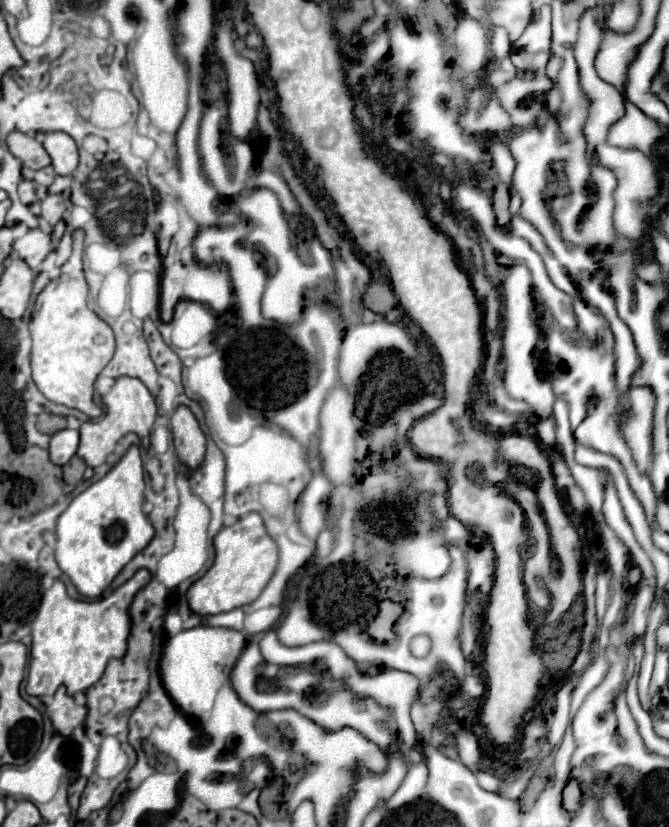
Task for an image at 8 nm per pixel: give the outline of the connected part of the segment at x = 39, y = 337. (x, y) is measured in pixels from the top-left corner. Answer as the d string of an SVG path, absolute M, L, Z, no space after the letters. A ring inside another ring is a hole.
M76 230L72 236L74 250L70 260L62 266L62 274L56 280L50 280L36 296L36 304L30 318L30 331L29 324L28 327L19 324L16 329L16 321L10 322L15 362L12 378L14 371L16 378L22 370L28 369L38 390L48 400L64 404L68 408L76 408L90 418L98 418L102 410L92 402L94 380L114 356L116 344L112 328L104 320L100 320L88 306L90 290L82 268L84 232Z

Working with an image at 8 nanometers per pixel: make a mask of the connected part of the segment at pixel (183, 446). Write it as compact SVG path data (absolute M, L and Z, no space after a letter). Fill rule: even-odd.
M178 406L172 414L170 428L172 428L174 448L180 464L184 464L188 470L200 468L206 454L206 438L194 414L188 408Z

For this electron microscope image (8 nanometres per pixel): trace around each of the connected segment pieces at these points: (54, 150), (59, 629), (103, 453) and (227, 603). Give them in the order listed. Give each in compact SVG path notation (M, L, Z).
M48 132L44 140L44 150L52 158L52 166L60 176L72 176L78 166L76 142L64 132Z
M138 570L120 588L102 596L100 600L72 600L66 594L66 586L56 580L42 596L40 608L32 622L32 648L30 648L30 672L26 692L30 696L52 696L58 686L66 686L68 694L88 690L100 680L110 658L122 658L126 652L126 638L130 634L128 606L134 594L150 580L148 570Z
M120 376L116 380L112 390L104 396L104 406L106 406L106 414L100 420L88 420L80 426L80 446L78 446L76 454L90 468L96 468L96 466L104 464L106 456L114 450L116 442L128 432L134 432L142 440L146 440L148 434L150 434L150 428L156 420L156 410L158 410L156 400L148 392L148 388L140 380L130 378L130 376Z
M252 512L236 524L222 528L214 538L214 564L188 588L188 606L194 614L222 614L254 602L274 576L278 564L278 546L268 536L260 514Z

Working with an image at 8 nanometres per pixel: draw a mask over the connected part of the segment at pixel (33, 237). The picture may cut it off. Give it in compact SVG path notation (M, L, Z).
M40 228L28 230L22 238L14 240L12 244L14 254L20 256L30 268L38 268L38 264L48 256L48 252L52 250L52 242L50 242L50 234L42 232Z

